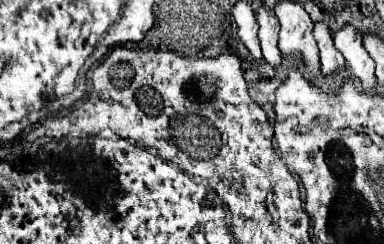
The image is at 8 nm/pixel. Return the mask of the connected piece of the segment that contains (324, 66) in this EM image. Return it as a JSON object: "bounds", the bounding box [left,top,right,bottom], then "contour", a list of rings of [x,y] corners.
{"bounds":[313,23,345,77],"contour":[[[315,23],[313,35],[315,35],[317,47],[319,47],[319,55],[321,55],[321,73],[323,73],[323,77],[329,77],[329,73],[341,71],[345,67],[345,59],[335,49],[329,27],[325,23]]]}

